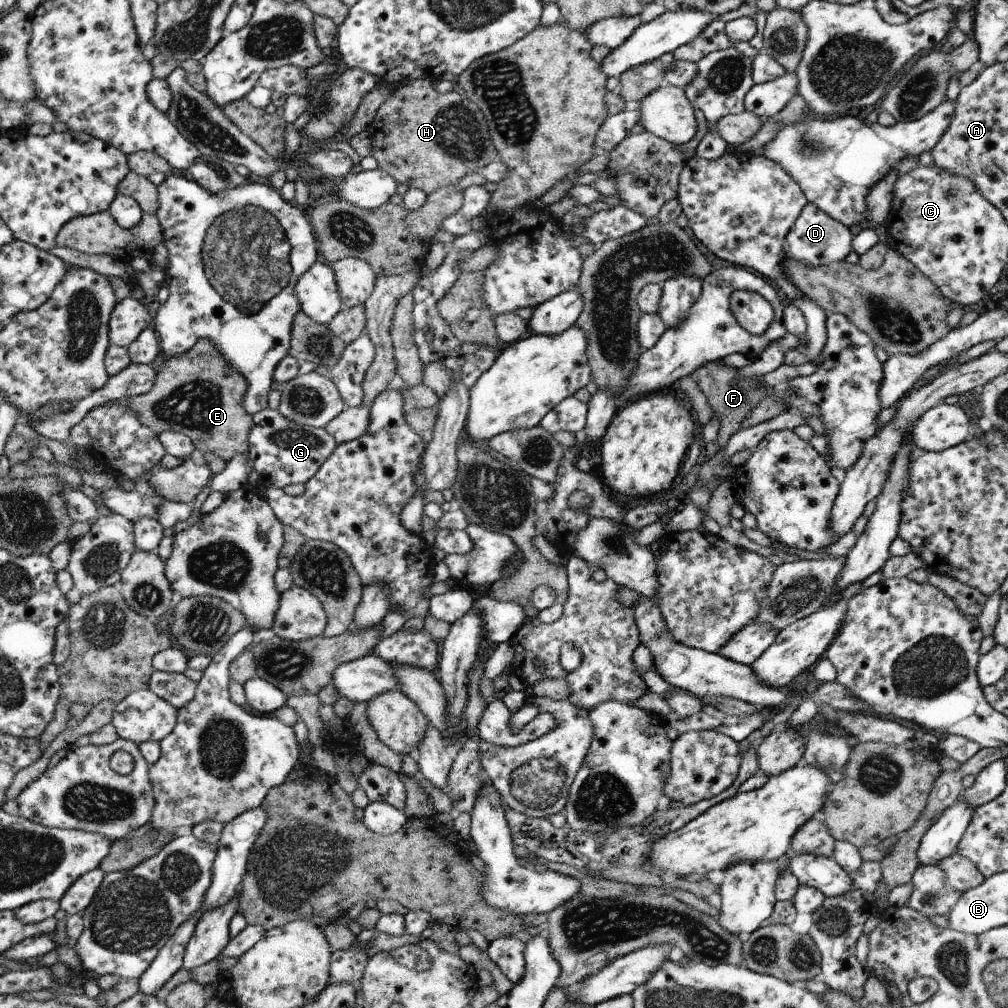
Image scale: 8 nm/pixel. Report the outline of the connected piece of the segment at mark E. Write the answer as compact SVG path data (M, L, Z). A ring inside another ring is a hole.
M202 339L186 353L165 358L162 370L157 372L153 387L147 393L108 404L118 403L124 408L129 408L144 426L151 427L157 435L168 430L184 433L190 437L196 449L205 453L213 452L228 462L237 453L244 453L247 456L249 449L247 440L253 425L253 416L243 407L243 396L246 392L247 379L223 358L215 343Z

